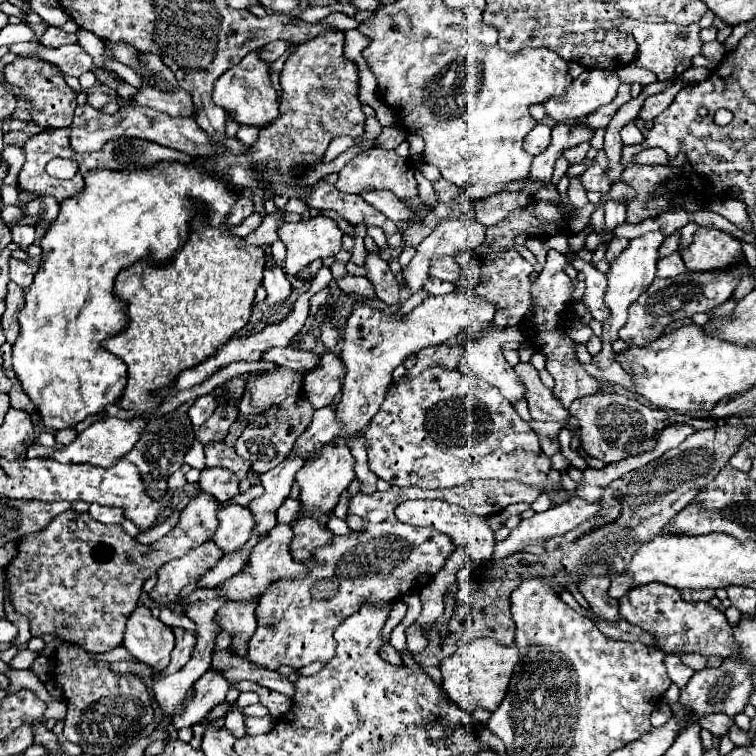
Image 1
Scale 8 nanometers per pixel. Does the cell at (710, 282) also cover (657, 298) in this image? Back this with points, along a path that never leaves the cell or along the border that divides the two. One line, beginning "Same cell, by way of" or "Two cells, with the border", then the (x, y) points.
Same cell, by way of (684, 289)

